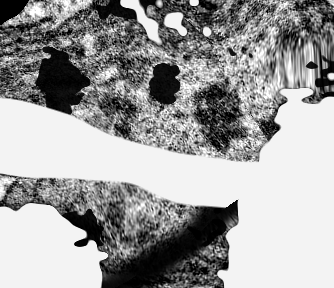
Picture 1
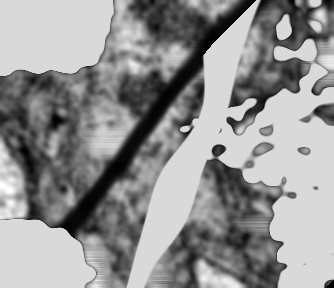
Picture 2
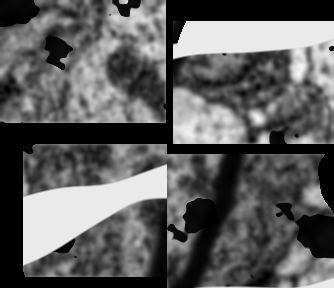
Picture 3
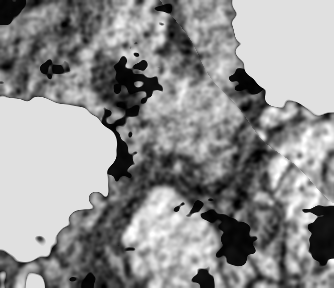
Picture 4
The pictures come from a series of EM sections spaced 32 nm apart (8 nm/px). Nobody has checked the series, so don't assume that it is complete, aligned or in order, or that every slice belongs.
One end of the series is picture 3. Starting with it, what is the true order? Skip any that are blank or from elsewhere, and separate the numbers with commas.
3, 4, 1, 2

